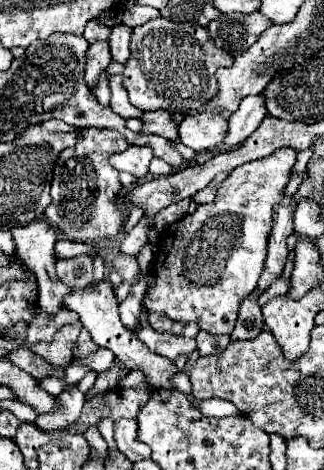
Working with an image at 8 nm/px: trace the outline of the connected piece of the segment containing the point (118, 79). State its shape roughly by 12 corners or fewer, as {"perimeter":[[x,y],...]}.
{"perimeter":[[122,75],[110,79],[110,107],[124,119],[142,119],[122,85]]}

